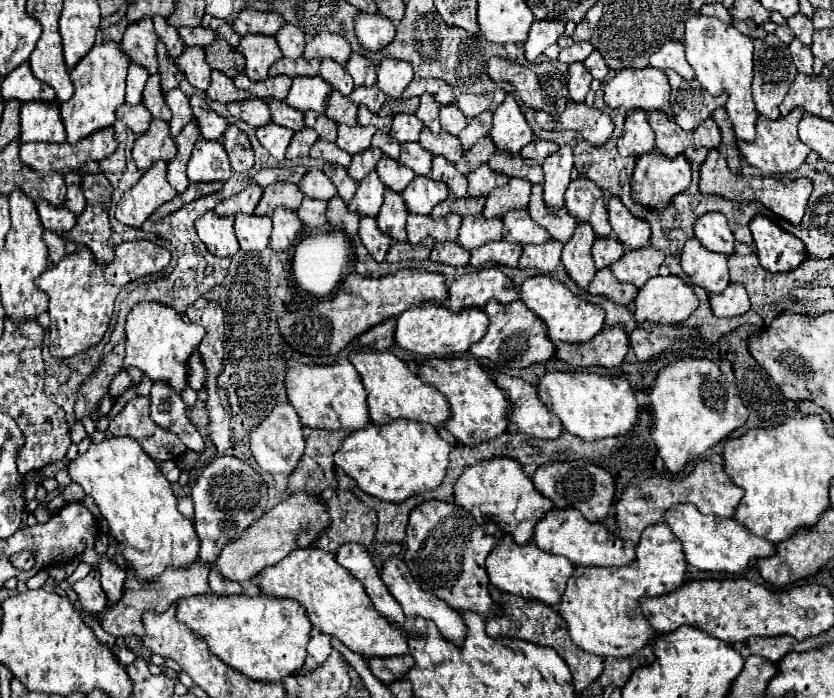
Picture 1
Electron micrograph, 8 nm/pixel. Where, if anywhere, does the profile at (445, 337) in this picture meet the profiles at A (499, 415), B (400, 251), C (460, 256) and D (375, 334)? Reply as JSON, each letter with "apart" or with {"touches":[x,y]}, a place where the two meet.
{"A":{"touches":[437,357]},"B":"apart","C":"apart","D":{"touches":[394,329]}}

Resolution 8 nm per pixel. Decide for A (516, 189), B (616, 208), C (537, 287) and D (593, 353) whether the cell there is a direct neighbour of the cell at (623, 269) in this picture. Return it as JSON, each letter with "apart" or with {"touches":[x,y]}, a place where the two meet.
{"A":"apart","B":{"touches":[640,247]},"C":"apart","D":"apart"}

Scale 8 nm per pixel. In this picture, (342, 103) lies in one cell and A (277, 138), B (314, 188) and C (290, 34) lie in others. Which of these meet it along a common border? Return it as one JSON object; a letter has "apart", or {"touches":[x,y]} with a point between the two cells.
{"A":"apart","B":"apart","C":"apart"}

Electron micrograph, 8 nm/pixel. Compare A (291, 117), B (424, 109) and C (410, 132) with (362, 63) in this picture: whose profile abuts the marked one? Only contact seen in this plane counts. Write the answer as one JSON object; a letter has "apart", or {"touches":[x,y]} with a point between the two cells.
{"A":"apart","B":"apart","C":"apart"}

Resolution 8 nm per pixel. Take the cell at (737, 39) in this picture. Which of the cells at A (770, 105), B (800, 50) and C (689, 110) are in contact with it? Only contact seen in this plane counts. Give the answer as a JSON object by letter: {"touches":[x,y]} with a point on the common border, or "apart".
{"A":{"touches":[752,79]},"B":"apart","C":{"touches":[710,93]}}

